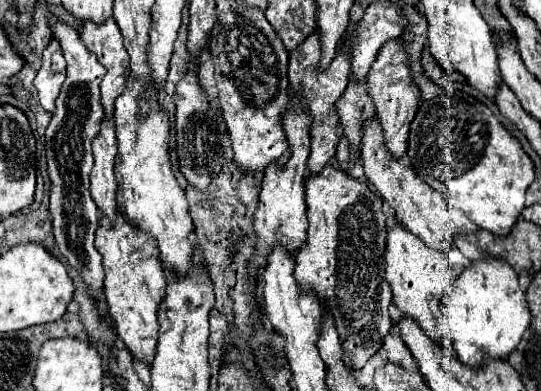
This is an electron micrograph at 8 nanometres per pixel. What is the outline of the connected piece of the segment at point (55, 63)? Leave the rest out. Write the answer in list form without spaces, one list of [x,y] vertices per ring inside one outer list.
[[[51,40],[51,44],[43,52],[43,66],[37,72],[33,84],[39,92],[39,104],[47,110],[53,112],[55,100],[59,96],[59,88],[65,80],[65,58],[61,52],[61,46],[57,40]]]

